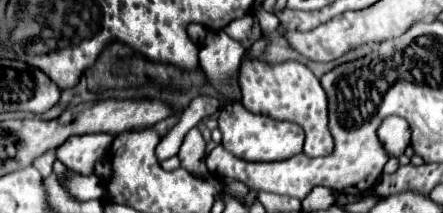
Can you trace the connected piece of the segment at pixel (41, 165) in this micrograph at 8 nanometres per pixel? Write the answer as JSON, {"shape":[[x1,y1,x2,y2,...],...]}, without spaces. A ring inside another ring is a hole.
{"shape":[[46,152,34,160,34,167,40,172,43,178,48,177,53,171,53,164,56,158,52,152]]}

